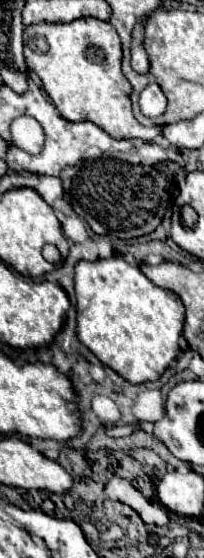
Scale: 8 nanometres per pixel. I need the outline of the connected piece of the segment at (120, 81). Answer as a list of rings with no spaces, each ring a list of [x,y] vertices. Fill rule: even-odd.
[[[78,18],[68,24],[32,24],[24,28],[24,58],[26,64],[38,74],[42,80],[42,88],[54,102],[54,106],[60,110],[60,114],[70,122],[94,122],[98,128],[102,128],[112,138],[140,138],[140,140],[152,140],[156,138],[162,128],[142,126],[134,114],[130,104],[130,82],[124,78],[120,70],[122,60],[122,46],[120,36],[116,34],[116,28],[110,22],[102,22],[98,18]]]

